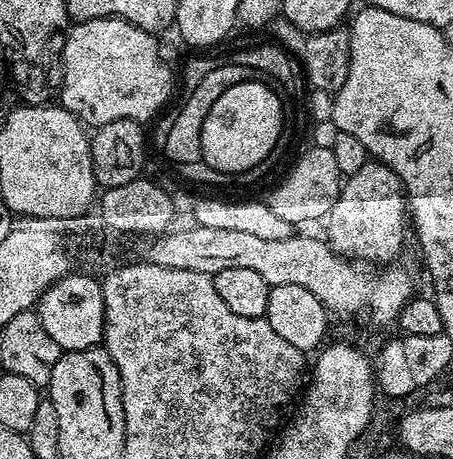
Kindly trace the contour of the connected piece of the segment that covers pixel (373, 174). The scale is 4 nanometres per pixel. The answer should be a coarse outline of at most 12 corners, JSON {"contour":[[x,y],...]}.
{"contour":[[368,159],[324,218],[351,261],[394,263],[408,233],[402,180]]}

